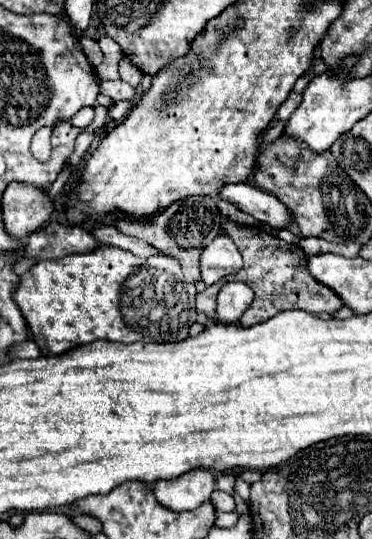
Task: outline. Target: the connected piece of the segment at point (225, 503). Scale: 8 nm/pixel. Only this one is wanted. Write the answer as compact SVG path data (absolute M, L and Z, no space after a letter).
M213 491L211 503L215 505L217 511L235 511L235 499L229 493L223 491Z

